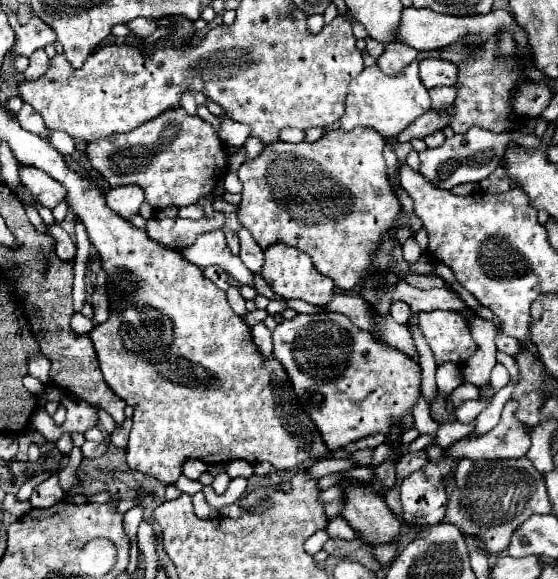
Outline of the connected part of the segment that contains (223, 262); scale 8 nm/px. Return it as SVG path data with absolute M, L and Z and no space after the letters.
M224 231L202 233L196 237L194 243L190 243L186 247L176 247L176 249L178 249L178 253L182 253L182 257L186 257L190 263L198 265L200 269L218 265L241 285L247 285L254 291L258 291L254 285L253 273L246 266L239 266L241 260L230 253Z

